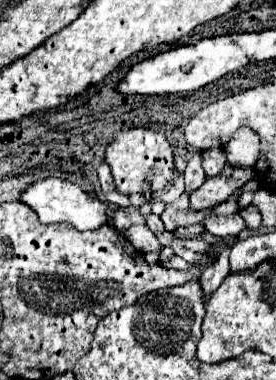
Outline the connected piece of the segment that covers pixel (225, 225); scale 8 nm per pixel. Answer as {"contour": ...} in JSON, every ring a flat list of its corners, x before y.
{"contour":[[233,214,233,216,209,216,205,218,207,232,215,236,239,236,239,232,245,228,245,222]]}

